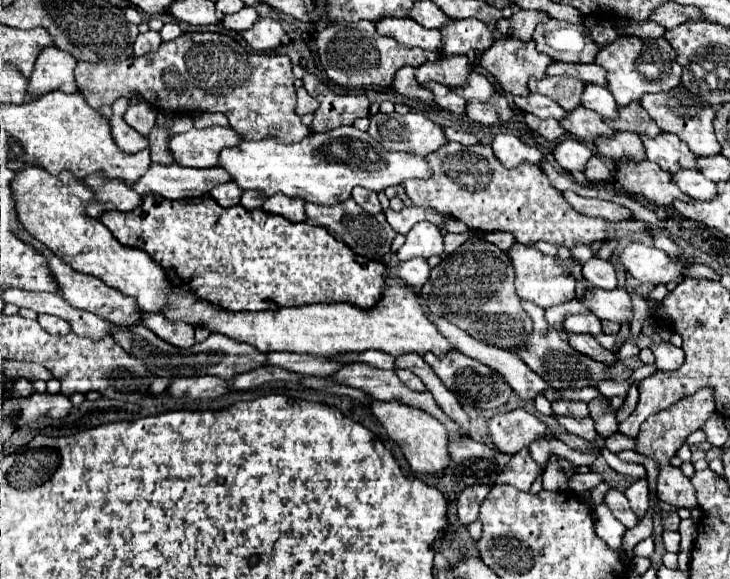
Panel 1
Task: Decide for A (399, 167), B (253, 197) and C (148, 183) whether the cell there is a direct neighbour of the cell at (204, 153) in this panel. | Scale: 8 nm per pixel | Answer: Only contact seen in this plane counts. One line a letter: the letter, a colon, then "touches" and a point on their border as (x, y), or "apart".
A: touches (226, 148)
B: apart
C: touches (194, 167)

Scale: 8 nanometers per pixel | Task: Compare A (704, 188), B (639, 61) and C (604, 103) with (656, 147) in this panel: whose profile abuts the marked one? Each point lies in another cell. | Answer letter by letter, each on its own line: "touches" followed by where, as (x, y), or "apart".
A: touches (683, 168)
B: apart
C: apart

